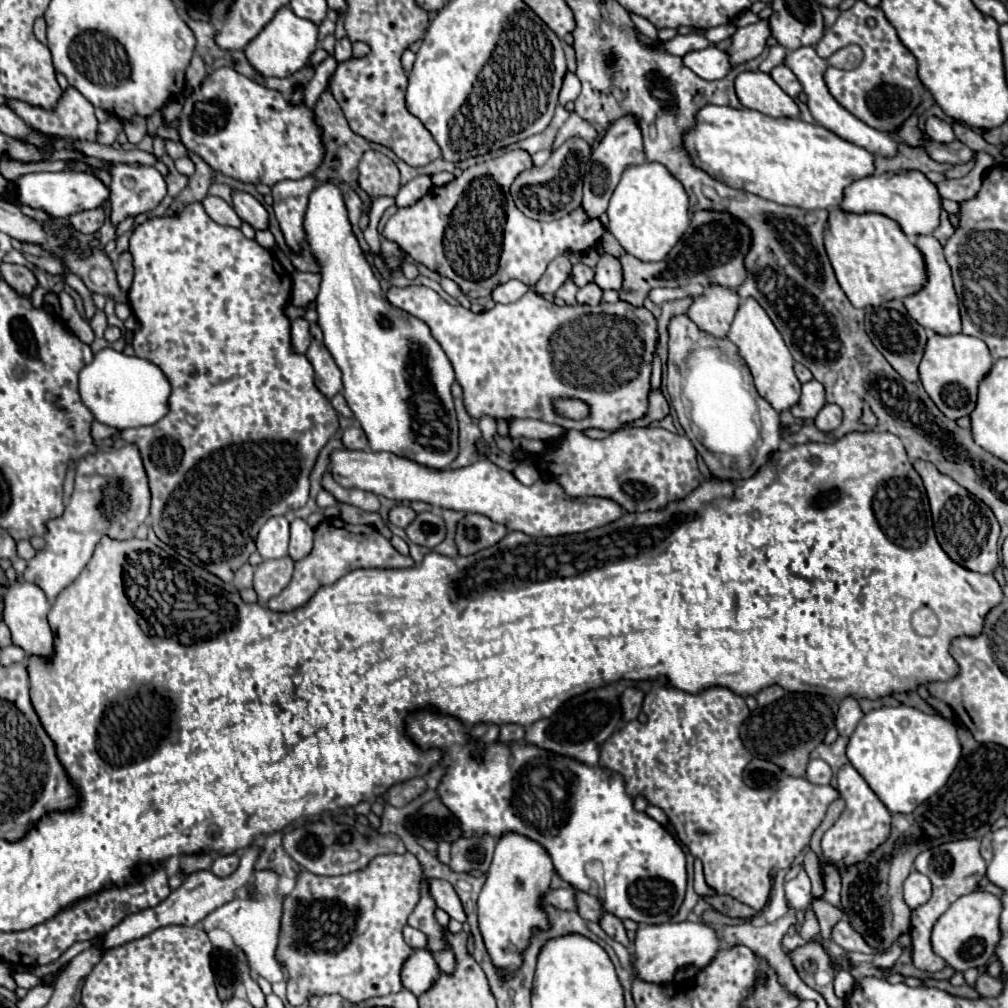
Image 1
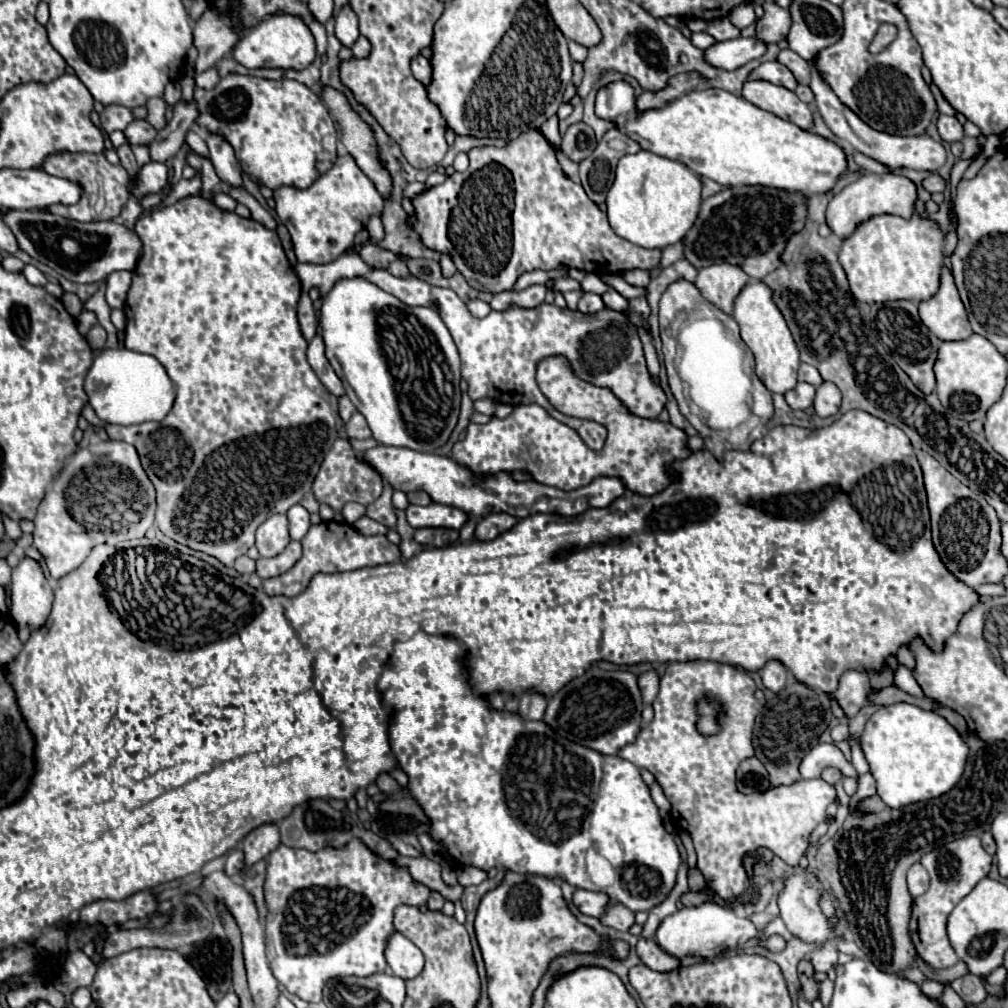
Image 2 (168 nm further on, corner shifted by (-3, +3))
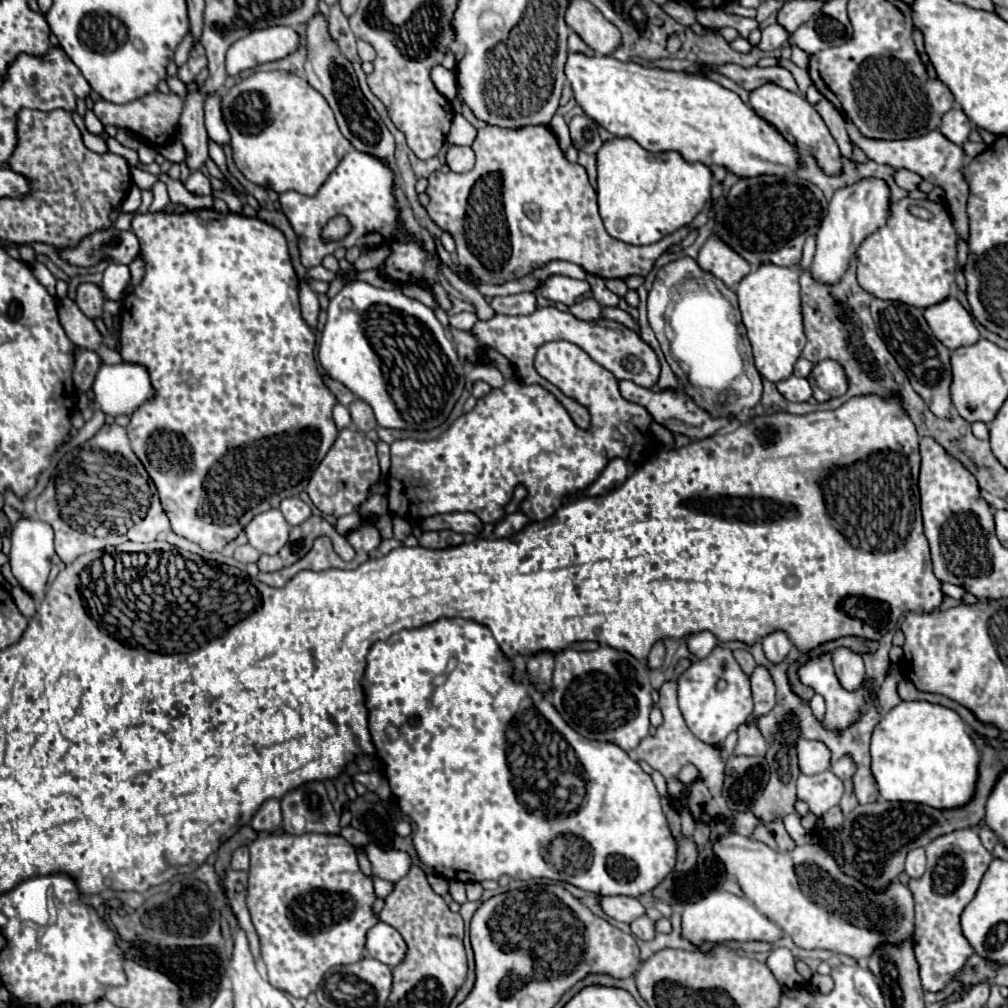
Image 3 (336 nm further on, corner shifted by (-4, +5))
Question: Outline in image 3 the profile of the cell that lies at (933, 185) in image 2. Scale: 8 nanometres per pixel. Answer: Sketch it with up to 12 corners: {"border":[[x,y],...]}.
{"border":[[896,169],[894,181],[906,191],[918,187],[922,177],[908,171]]}

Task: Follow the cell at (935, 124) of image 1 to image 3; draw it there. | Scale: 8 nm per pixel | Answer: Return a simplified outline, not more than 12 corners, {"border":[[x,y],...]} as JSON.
{"border":[[960,107],[942,117],[940,133],[962,145],[972,131]]}

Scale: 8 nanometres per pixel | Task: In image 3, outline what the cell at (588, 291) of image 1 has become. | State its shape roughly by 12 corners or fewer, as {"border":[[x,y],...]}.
{"border":[[582,299],[568,311],[576,319],[596,321],[600,305],[594,299]]}

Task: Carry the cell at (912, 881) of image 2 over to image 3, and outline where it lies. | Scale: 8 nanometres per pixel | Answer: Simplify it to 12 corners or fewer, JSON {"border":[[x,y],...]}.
{"border":[[916,847],[906,857],[906,873],[912,879],[926,871],[926,855]]}

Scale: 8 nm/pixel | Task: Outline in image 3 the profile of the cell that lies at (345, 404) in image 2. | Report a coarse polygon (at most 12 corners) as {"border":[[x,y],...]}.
{"border":[[340,403],[334,407],[338,429],[350,427],[350,413]]}

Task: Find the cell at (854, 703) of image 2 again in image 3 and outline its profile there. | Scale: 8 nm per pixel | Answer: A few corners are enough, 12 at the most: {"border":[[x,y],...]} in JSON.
{"border":[[848,647],[832,651],[838,679],[854,691],[866,669],[860,653]]}

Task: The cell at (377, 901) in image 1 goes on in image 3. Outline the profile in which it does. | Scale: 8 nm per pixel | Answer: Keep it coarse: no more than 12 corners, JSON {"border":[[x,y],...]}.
{"border":[[262,835],[246,905],[270,985],[362,959],[372,881],[340,835]]}

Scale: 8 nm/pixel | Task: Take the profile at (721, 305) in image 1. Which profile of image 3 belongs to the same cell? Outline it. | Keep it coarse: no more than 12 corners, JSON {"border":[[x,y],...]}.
{"border":[[714,233],[698,263],[728,287],[752,271],[750,263]]}

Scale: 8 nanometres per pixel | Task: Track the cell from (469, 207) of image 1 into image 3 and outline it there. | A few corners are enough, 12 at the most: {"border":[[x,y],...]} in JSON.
{"border":[[548,125],[482,127],[428,213],[502,285],[562,259],[648,275],[682,227],[628,245]]}

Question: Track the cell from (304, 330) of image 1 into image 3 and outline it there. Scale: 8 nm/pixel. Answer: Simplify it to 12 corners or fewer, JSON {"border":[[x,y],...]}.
{"border":[[304,281],[300,283],[302,317],[316,329],[320,305]]}

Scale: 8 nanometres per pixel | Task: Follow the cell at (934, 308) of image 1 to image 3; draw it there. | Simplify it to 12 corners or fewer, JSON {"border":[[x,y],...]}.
{"border":[[946,299],[924,309],[932,333],[950,349],[974,345],[970,313]]}

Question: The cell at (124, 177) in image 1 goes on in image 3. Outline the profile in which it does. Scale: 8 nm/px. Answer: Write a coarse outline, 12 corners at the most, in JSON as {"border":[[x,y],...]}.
{"border":[[180,139],[158,147],[168,161],[182,163],[186,147]]}

